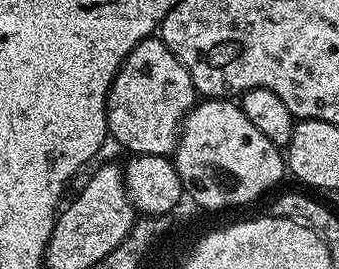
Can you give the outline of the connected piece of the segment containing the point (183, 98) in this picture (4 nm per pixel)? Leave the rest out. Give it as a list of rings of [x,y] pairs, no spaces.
[[[152,36],[141,40],[141,44],[137,44],[137,48],[133,48],[133,52],[129,52],[129,56],[125,56],[125,60],[121,64],[121,68],[117,72],[117,76],[113,80],[111,90],[107,94],[107,132],[112,139],[116,138],[125,149],[127,154],[134,156],[140,154],[162,154],[170,155],[174,151],[175,143],[179,137],[181,123],[192,108],[195,107],[197,101],[197,91],[193,80],[189,76],[189,72],[185,72],[185,64],[181,64],[181,60],[177,60],[177,56],[173,56],[173,52],[169,52],[169,48],[164,44],[162,37]]]

